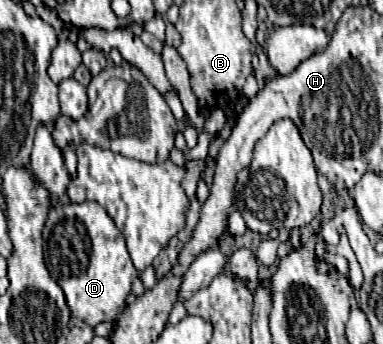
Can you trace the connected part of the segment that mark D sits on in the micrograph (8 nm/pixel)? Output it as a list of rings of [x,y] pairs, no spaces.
[[[97,202],[53,206],[43,228],[43,250],[47,270],[63,288],[67,306],[75,318],[81,318],[91,328],[95,328],[99,322],[113,322],[117,318],[117,314],[125,306],[125,298],[131,294],[131,282],[137,276],[137,270],[129,258],[123,234],[117,230],[109,214]]]

